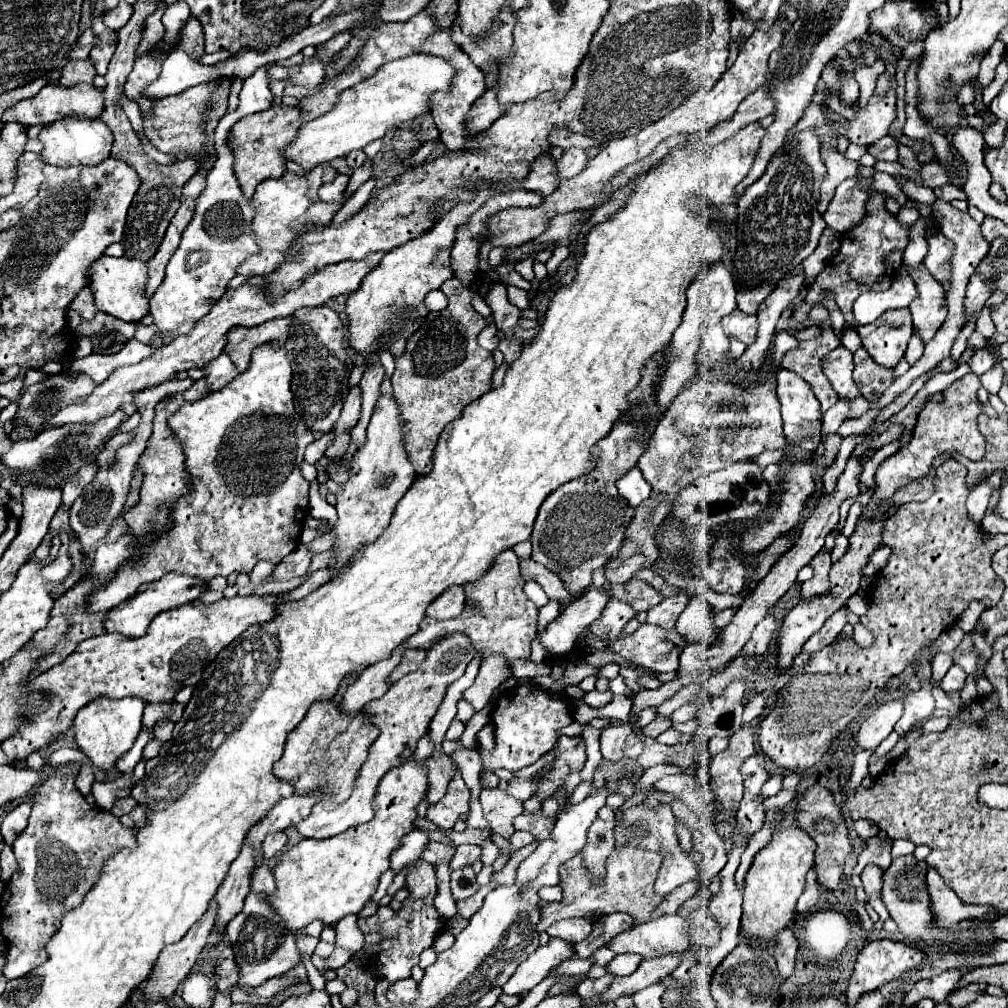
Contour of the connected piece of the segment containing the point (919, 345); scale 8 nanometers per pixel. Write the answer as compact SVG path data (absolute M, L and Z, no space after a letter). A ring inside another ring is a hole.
M912 334L912 338L910 338L910 342L908 342L908 350L906 350L906 360L910 362L910 364L914 364L920 356L922 356L922 352L924 352L924 342L922 342L922 338L918 336L918 334Z

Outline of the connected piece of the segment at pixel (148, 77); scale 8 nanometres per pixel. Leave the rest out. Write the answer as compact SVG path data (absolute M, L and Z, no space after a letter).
M146 52L142 58L138 58L134 62L134 70L128 76L128 82L124 86L124 94L130 100L136 100L140 104L142 112L150 112L154 102L150 102L150 98L142 98L140 90L144 90L150 82L154 82L154 78L158 78L160 74L160 62L154 60L150 56L150 52Z

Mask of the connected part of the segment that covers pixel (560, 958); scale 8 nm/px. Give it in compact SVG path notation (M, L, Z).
M550 938L548 944L540 946L534 954L530 954L512 978L502 986L506 994L524 994L530 992L538 982L542 982L554 968L558 968L564 960L574 956L574 946L562 938Z

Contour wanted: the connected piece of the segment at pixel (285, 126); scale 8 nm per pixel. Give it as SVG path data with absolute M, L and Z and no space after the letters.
M278 104L264 112L246 116L232 126L226 144L234 154L234 176L246 198L252 198L256 186L266 178L280 178L284 174L286 160L282 158L282 150L294 140L300 124L302 124L302 112L298 108Z

